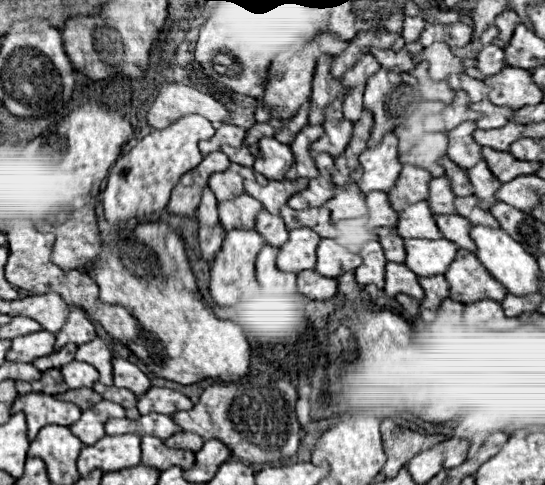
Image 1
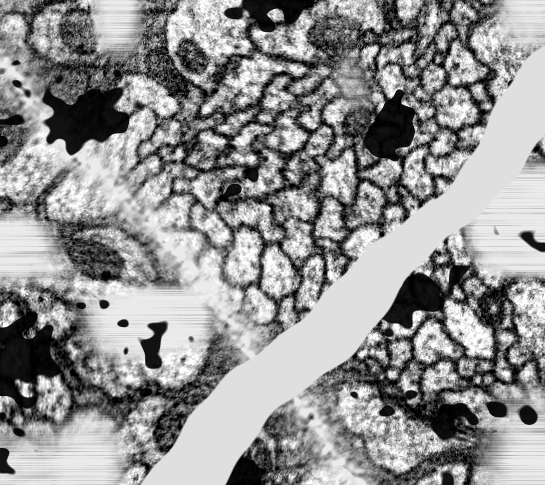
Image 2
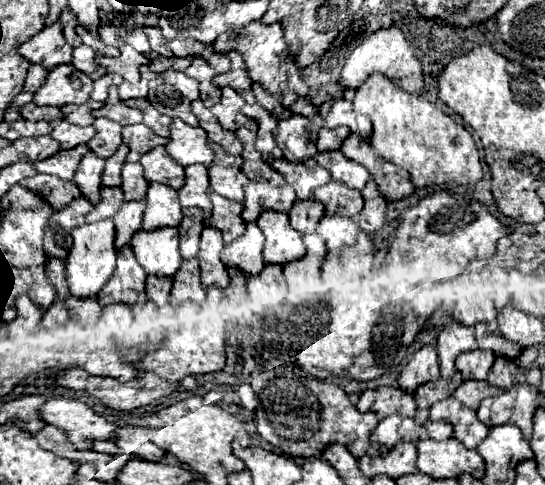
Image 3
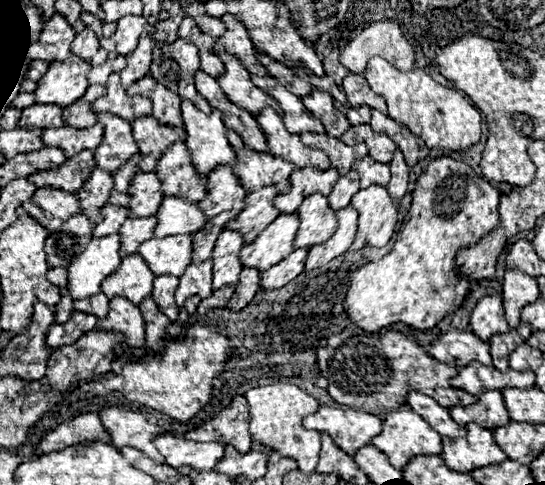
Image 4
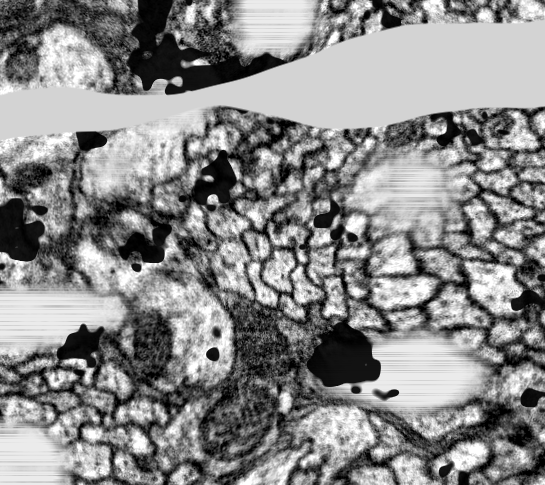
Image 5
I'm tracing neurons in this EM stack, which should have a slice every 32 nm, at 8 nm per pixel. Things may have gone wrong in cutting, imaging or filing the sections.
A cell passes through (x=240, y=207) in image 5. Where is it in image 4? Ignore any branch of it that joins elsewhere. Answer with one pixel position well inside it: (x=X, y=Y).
(x=339, y=156)

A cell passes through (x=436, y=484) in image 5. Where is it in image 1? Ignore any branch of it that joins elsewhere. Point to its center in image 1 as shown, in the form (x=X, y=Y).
(x=424, y=466)

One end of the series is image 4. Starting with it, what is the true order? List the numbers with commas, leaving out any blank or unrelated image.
4, 2, 1, 3, 5

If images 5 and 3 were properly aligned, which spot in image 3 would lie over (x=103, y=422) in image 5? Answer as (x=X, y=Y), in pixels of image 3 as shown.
(x=427, y=416)

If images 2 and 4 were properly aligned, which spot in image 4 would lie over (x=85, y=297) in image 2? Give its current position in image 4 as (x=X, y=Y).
(x=456, y=236)

